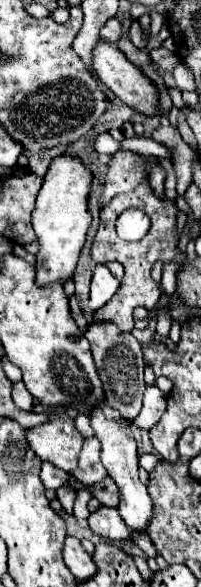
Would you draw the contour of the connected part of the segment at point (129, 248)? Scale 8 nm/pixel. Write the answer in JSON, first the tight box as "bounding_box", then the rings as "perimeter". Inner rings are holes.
{"bounding_box":[91,183,179,333],"perimeter":[[[141,183],[137,189],[133,189],[129,193],[123,193],[123,195],[117,195],[109,205],[105,205],[101,209],[101,225],[99,225],[99,231],[95,235],[95,243],[91,247],[91,257],[97,263],[109,263],[109,261],[121,263],[125,267],[125,275],[123,275],[119,291],[113,295],[109,305],[105,305],[99,311],[95,311],[93,323],[115,323],[123,333],[129,333],[129,331],[133,331],[133,309],[135,307],[145,307],[147,311],[153,311],[157,307],[159,287],[151,279],[149,271],[151,271],[151,265],[157,259],[161,259],[163,263],[169,263],[169,261],[173,261],[179,255],[179,251],[177,251],[175,215],[177,215],[175,203],[159,201],[153,195],[149,183]],[[129,207],[139,207],[151,217],[151,229],[149,229],[147,237],[137,241],[137,243],[125,243],[115,233],[115,221],[117,221],[119,213],[129,209]]]}

